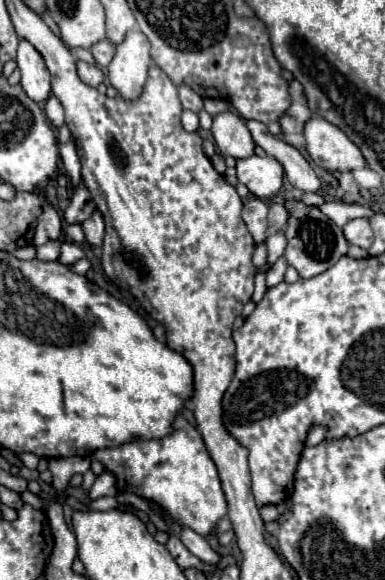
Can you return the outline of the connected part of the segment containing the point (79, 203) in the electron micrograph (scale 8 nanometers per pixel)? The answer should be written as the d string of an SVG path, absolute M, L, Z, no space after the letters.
M81 183L77 187L77 191L73 193L73 197L71 197L71 203L63 213L63 219L67 223L83 223L91 217L93 211L95 211L95 203L93 203L89 191L85 189L85 185Z

